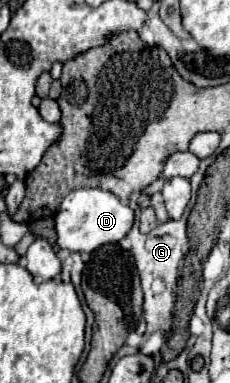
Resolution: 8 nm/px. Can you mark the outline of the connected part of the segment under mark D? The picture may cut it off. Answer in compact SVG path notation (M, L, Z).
M82 188L82 190L72 190L62 200L54 222L60 248L66 248L70 252L94 252L102 244L120 242L134 224L134 212L128 204L118 200L108 190Z

